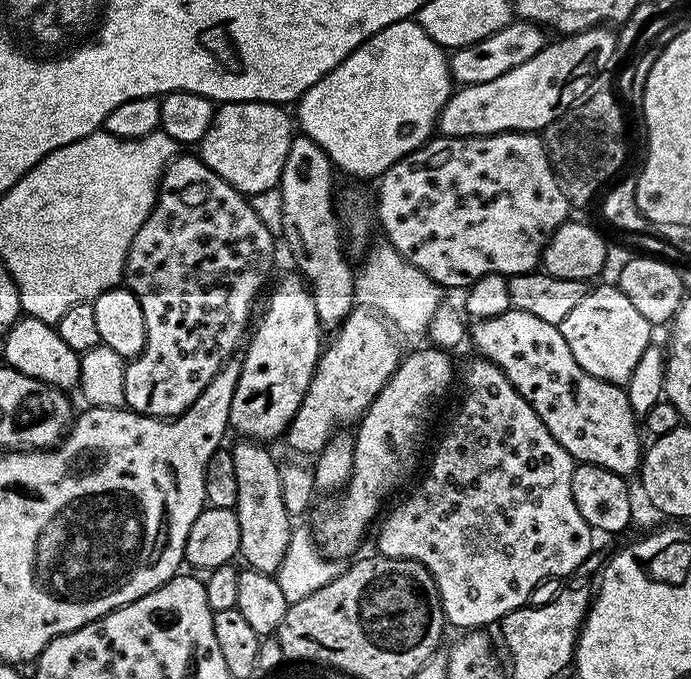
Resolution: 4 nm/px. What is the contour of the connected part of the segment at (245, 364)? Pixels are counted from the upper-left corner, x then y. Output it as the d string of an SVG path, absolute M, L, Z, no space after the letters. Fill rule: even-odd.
M293 275L281 278L252 341L251 336L247 341L248 353L242 356L234 402L230 402L229 429L236 431L237 437L253 442L269 442L287 433L320 361L322 327L315 313L314 298L305 281Z

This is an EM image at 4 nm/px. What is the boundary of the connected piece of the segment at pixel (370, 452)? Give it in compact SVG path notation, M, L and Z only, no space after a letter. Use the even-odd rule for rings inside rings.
M427 346L410 355L408 353L401 359L399 367L388 379L386 386L376 396L367 412L360 417L356 436L352 446L352 472L343 489L344 505L336 508L320 524L319 549L325 557L340 557L340 554L352 552L360 544L364 531L372 524L384 498L393 492L394 488L411 472L418 443L421 442L426 426L430 420L430 412L438 400L447 392L454 378L454 364L445 349Z

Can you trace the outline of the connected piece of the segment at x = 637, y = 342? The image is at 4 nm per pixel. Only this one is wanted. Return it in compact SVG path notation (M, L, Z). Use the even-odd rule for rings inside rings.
M618 286L596 288L593 292L591 289L582 302L562 318L558 327L562 338L566 338L566 346L570 346L570 354L574 354L574 362L578 362L586 374L621 386L627 385L643 352L654 340L654 326L638 314L638 309Z

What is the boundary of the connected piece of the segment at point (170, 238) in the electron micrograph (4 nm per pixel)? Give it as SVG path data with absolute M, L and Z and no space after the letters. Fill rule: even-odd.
M177 155L176 159L168 165L164 176L160 180L160 193L156 195L156 205L152 213L142 222L138 234L134 234L134 242L128 251L128 257L124 263L123 283L127 289L137 296L138 303L142 308L142 316L145 318L145 346L139 354L129 359L124 365L125 378L125 405L139 416L155 416L158 420L166 420L180 416L201 396L201 391L210 386L214 374L224 364L227 364L232 352L245 339L244 327L252 316L252 303L256 300L256 291L264 284L268 276L268 267L272 264L272 232L264 225L262 217L256 213L256 208L251 199L239 192L230 182L218 178L214 170L210 170L200 161L199 155Z

